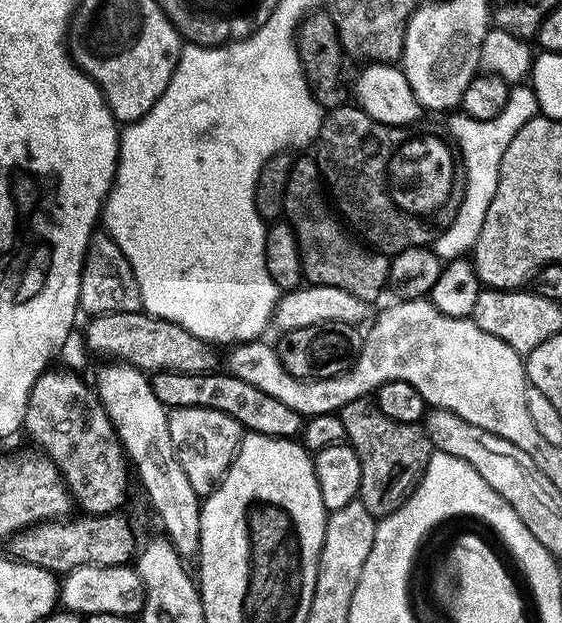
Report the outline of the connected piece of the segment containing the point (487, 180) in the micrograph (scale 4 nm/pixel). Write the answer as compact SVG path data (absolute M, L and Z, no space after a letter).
M519 83L511 88L508 103L504 111L496 115L496 119L472 119L461 111L449 114L449 136L456 146L461 172L462 169L466 172L466 186L463 189L461 186L458 210L452 223L432 242L436 256L462 259L473 250L480 235L480 227L484 227L484 215L488 215L488 203L492 203L492 195L496 195L496 183L500 179L500 159L504 159L504 151L508 151L508 143L512 143L516 131L520 131L520 127L524 127L524 123L528 123L538 112L538 100L533 88L529 84Z

